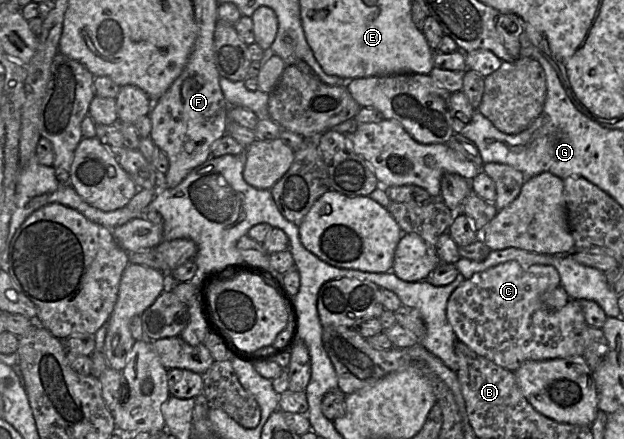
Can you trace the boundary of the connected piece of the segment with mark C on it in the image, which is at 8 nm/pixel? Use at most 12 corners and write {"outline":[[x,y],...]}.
{"outline":[[507,261],[447,301],[458,341],[512,372],[583,356],[579,301],[553,266]]}

